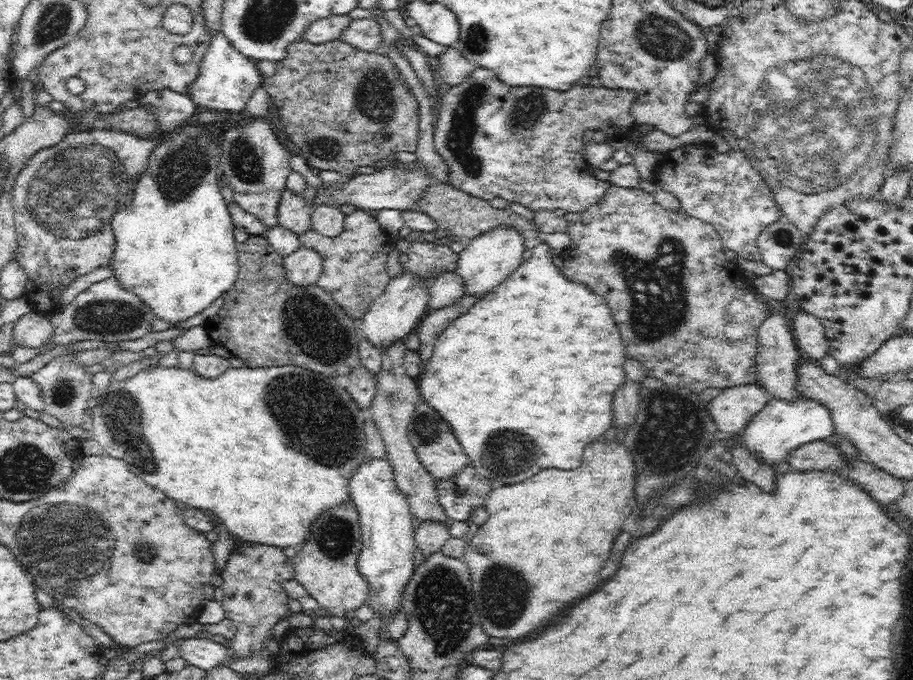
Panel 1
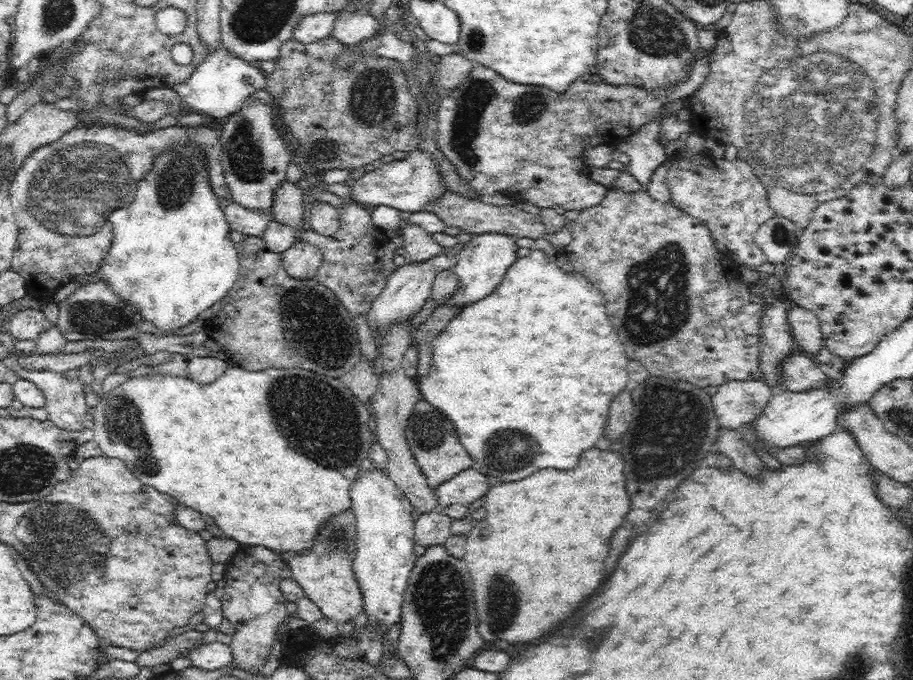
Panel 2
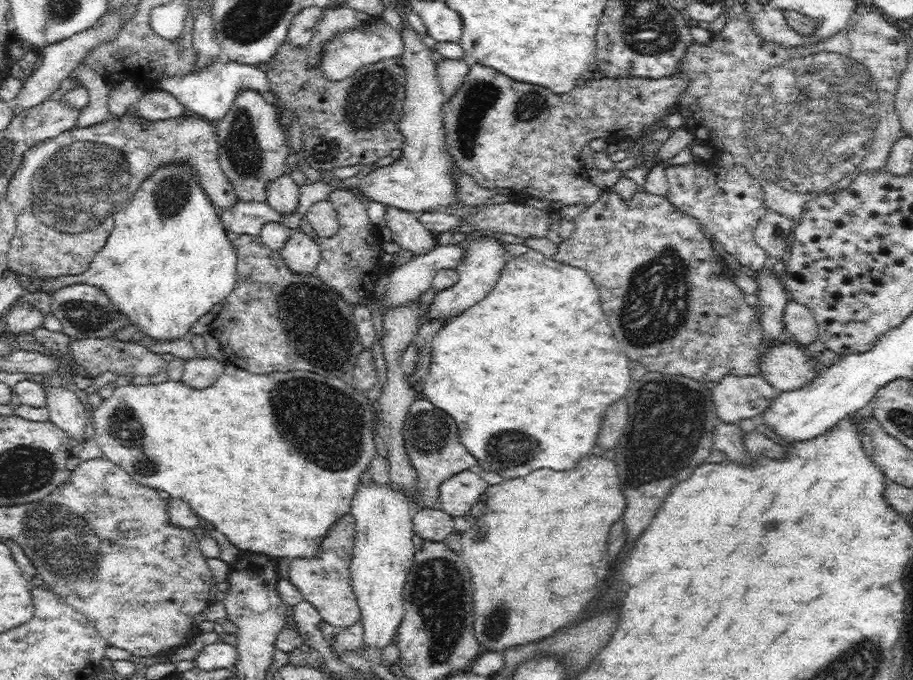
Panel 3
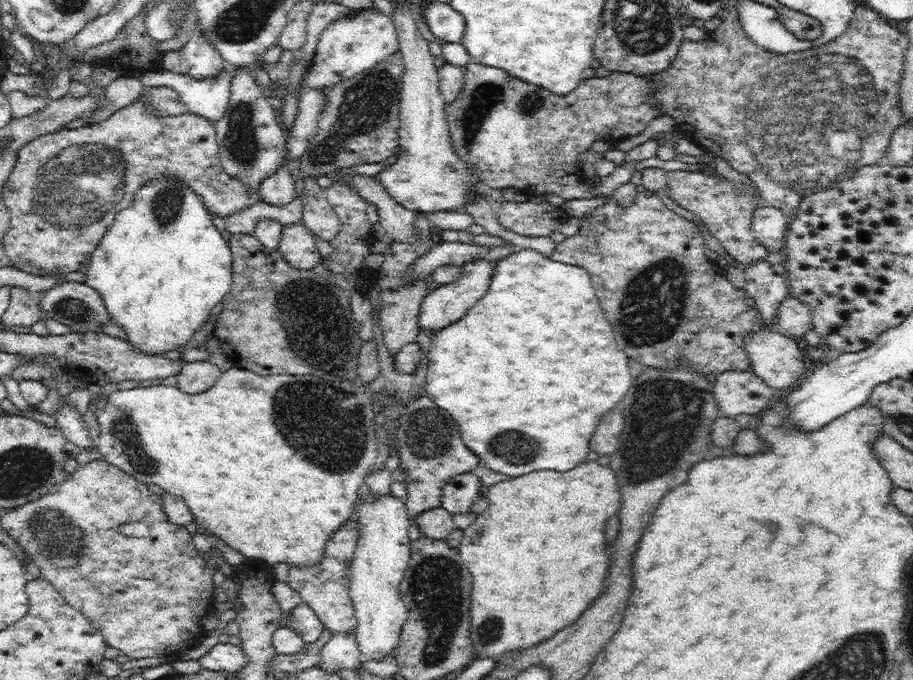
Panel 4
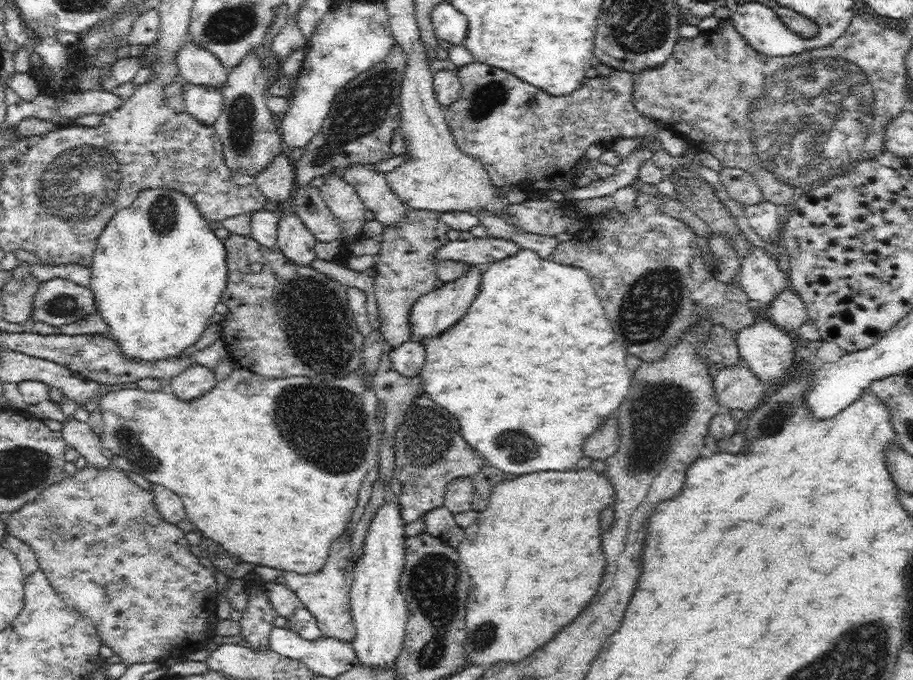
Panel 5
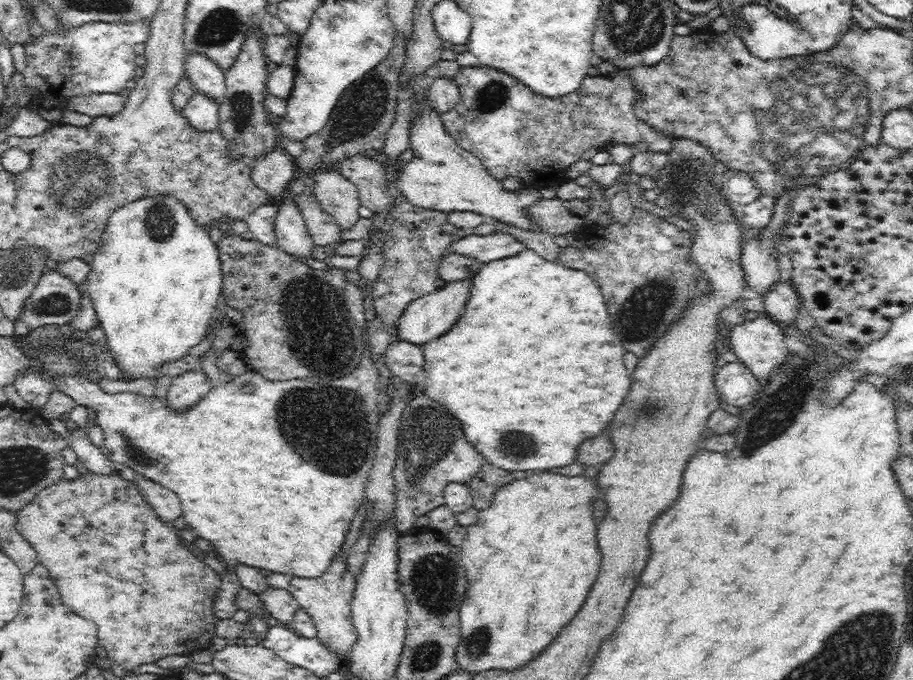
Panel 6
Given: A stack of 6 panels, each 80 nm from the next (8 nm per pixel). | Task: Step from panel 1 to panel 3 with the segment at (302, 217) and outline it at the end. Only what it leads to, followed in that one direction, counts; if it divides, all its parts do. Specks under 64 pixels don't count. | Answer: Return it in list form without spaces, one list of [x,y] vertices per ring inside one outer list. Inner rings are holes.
[[[289,174],[276,178],[266,187],[266,202],[285,219],[290,217],[299,206],[299,188]]]

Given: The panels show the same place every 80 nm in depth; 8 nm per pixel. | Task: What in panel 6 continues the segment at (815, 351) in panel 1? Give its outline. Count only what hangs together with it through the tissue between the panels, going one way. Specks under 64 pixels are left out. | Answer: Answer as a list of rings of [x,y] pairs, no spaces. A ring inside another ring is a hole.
[[[792,282],[777,283],[768,290],[766,296],[761,297],[761,300],[764,302],[765,315],[774,316],[784,324],[797,326],[796,316],[803,304]]]

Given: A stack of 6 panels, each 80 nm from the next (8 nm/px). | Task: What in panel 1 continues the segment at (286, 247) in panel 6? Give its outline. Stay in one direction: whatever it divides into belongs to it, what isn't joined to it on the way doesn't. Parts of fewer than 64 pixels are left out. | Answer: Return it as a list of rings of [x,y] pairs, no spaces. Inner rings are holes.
[[[301,246],[290,256],[283,258],[283,267],[285,268],[285,276],[290,283],[300,287],[308,287],[319,282],[323,260],[315,250]]]

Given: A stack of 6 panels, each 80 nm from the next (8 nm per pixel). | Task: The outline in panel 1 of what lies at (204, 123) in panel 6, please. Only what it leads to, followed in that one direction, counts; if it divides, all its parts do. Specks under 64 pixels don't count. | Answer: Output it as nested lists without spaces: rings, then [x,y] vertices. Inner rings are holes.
[[[218,31],[209,42],[200,64],[196,80],[188,86],[188,97],[200,106],[201,110],[238,112],[244,110],[251,94],[261,86],[263,74],[258,70],[257,62],[236,50],[228,37]]]

